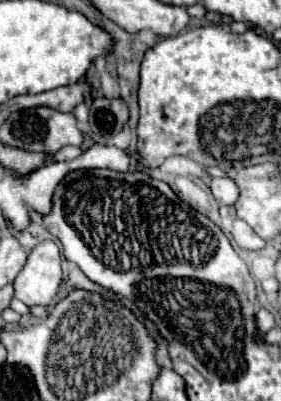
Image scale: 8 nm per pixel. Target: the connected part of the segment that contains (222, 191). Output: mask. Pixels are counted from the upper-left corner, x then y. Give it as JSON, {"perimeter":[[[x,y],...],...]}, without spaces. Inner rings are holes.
{"perimeter":[[[212,178],[210,190],[218,204],[234,204],[238,200],[238,186],[230,178]]]}

